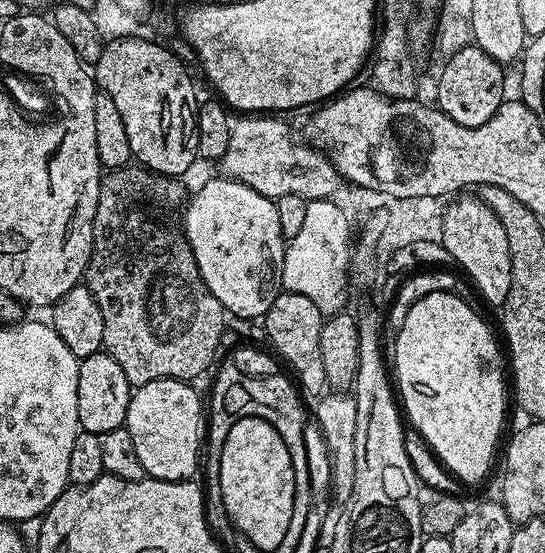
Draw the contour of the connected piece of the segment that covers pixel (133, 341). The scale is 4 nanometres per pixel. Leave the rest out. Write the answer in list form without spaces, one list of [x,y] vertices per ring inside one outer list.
[[[123,168],[121,170],[111,170],[102,179],[100,188],[100,200],[96,208],[96,220],[94,221],[94,251],[90,257],[90,263],[86,265],[84,275],[84,285],[96,296],[96,304],[100,304],[100,312],[104,316],[104,340],[102,345],[105,353],[110,354],[124,368],[124,376],[129,380],[131,387],[137,388],[148,384],[152,380],[164,380],[165,378],[175,378],[181,382],[190,382],[198,378],[210,366],[210,361],[214,358],[214,353],[218,350],[218,345],[222,342],[222,329],[226,326],[228,315],[226,310],[212,296],[212,292],[204,284],[204,280],[198,271],[196,260],[192,256],[192,248],[187,244],[181,229],[165,226],[162,222],[157,222],[154,218],[146,218],[142,211],[142,206],[138,203],[138,198],[151,198],[154,202],[167,202],[168,205],[174,206],[178,201],[181,203],[182,186],[178,180],[167,180],[145,168]]]

